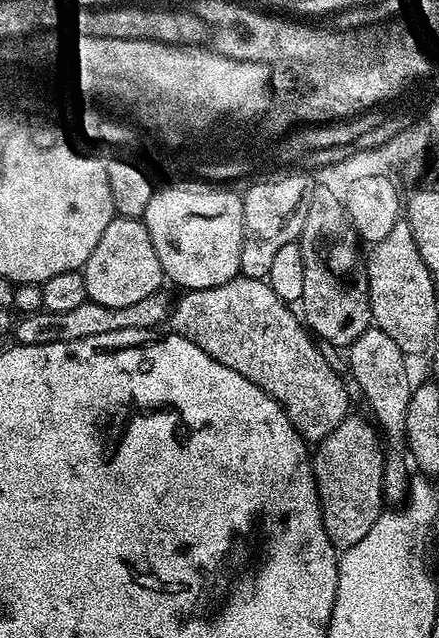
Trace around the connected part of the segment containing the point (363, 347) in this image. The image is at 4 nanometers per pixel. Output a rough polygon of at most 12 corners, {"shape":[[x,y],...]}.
{"shape":[[380,328],[347,349],[349,368],[380,428],[416,475],[405,414],[413,379],[407,356]]}

